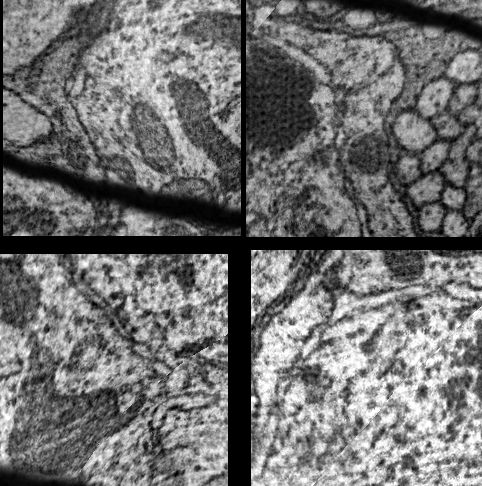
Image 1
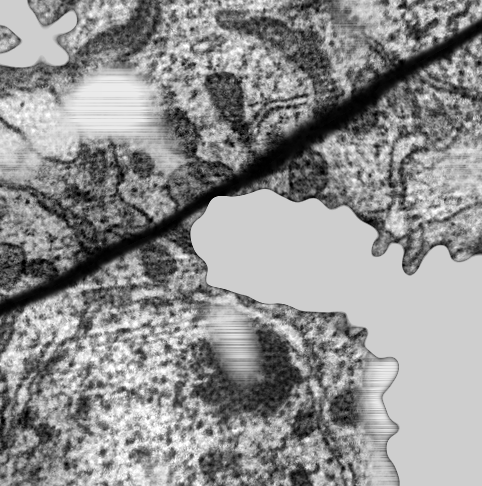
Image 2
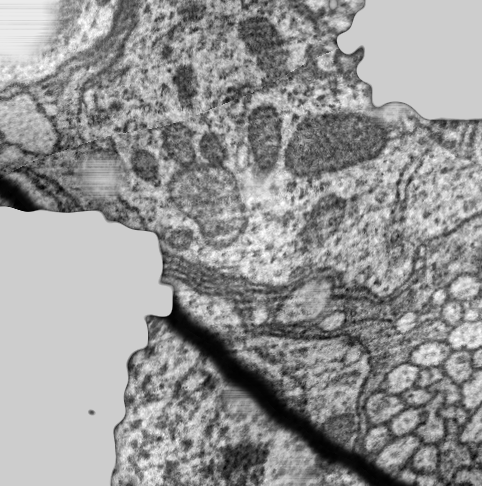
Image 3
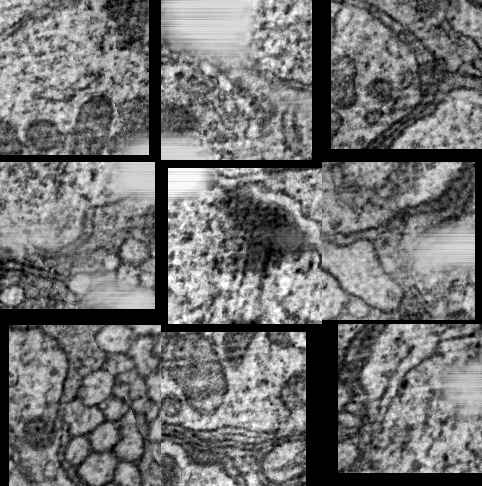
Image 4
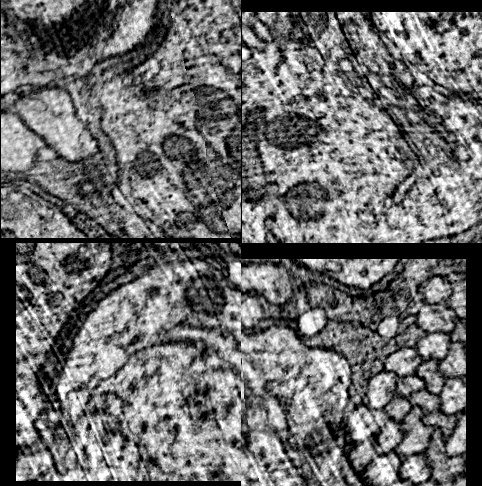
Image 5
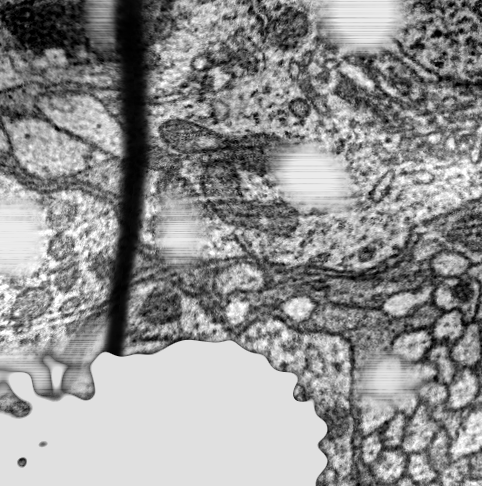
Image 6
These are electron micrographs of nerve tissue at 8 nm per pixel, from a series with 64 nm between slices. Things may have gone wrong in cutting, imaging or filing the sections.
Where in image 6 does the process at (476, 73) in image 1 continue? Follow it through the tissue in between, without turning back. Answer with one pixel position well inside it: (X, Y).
(414, 346)

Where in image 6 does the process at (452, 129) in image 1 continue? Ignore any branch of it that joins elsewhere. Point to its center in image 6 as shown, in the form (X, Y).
(406, 402)

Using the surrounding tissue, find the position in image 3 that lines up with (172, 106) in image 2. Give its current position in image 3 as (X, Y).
(140, 106)

